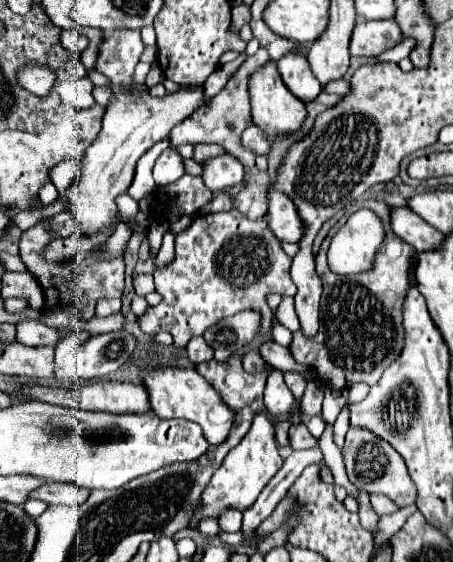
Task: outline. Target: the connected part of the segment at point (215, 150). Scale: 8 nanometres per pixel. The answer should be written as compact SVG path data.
M197 145L193 159L203 165L205 161L209 161L213 157L219 157L219 155L223 155L223 147L217 147L217 145Z

